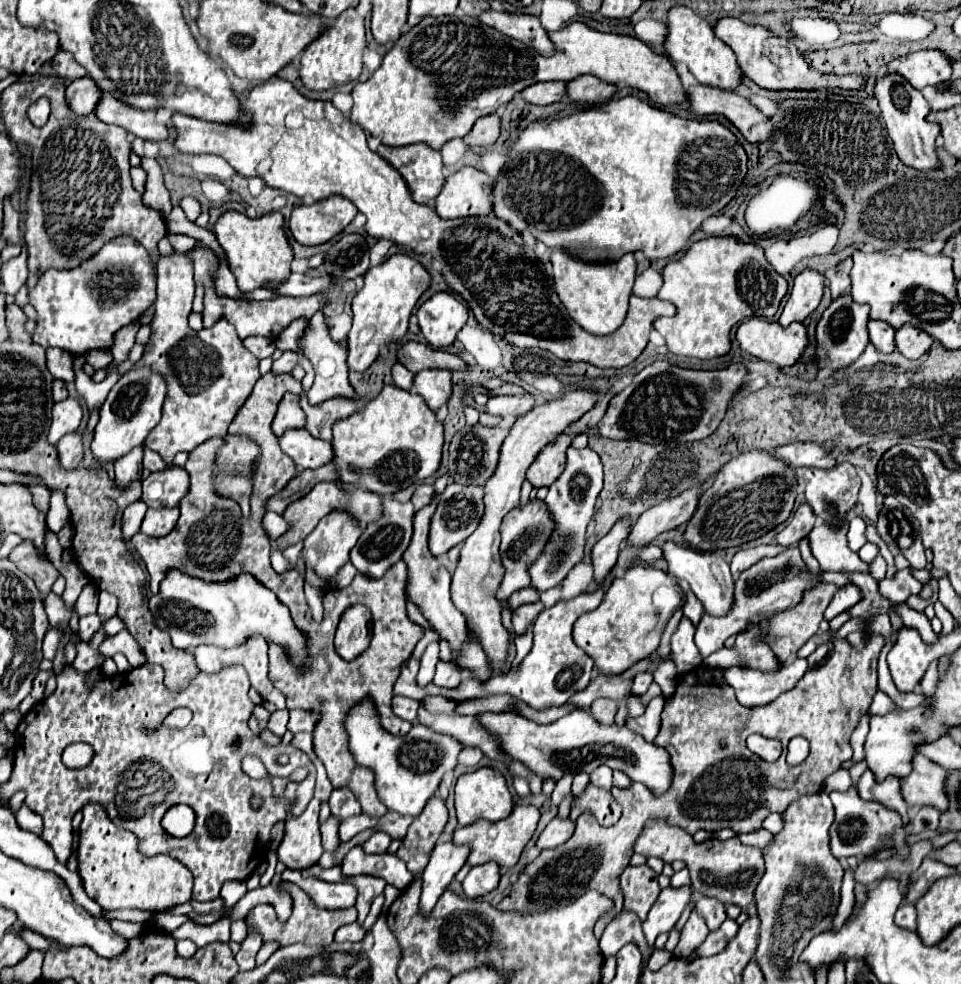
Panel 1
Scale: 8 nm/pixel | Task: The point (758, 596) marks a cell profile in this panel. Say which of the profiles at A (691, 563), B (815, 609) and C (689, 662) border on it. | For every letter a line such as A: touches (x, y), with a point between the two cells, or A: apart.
A: touches (731, 606)
B: touches (792, 606)
C: touches (696, 643)

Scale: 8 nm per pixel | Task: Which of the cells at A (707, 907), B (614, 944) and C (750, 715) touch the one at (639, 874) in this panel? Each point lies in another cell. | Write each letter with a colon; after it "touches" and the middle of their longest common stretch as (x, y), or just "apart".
A: apart
B: touches (635, 913)
C: touches (621, 888)

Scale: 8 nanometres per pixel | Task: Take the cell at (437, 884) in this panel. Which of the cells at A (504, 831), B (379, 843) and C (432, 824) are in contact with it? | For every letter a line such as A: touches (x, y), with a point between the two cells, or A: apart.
A: touches (462, 845)
B: apart
C: touches (428, 859)

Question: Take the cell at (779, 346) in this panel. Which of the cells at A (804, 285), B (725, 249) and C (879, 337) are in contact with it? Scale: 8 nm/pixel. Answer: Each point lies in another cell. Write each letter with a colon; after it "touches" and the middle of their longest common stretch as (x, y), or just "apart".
A: touches (789, 324)
B: touches (754, 317)
C: apart

